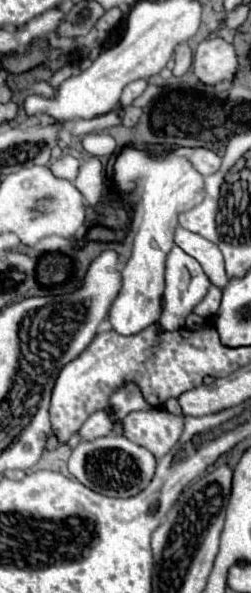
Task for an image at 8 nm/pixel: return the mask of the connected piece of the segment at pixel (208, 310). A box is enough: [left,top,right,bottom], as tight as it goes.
[193,286,221,318]

